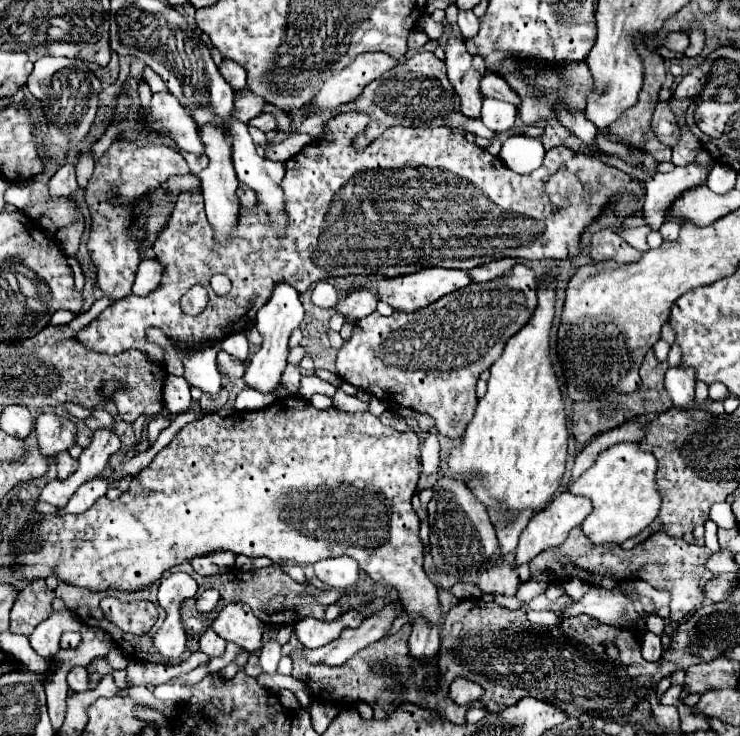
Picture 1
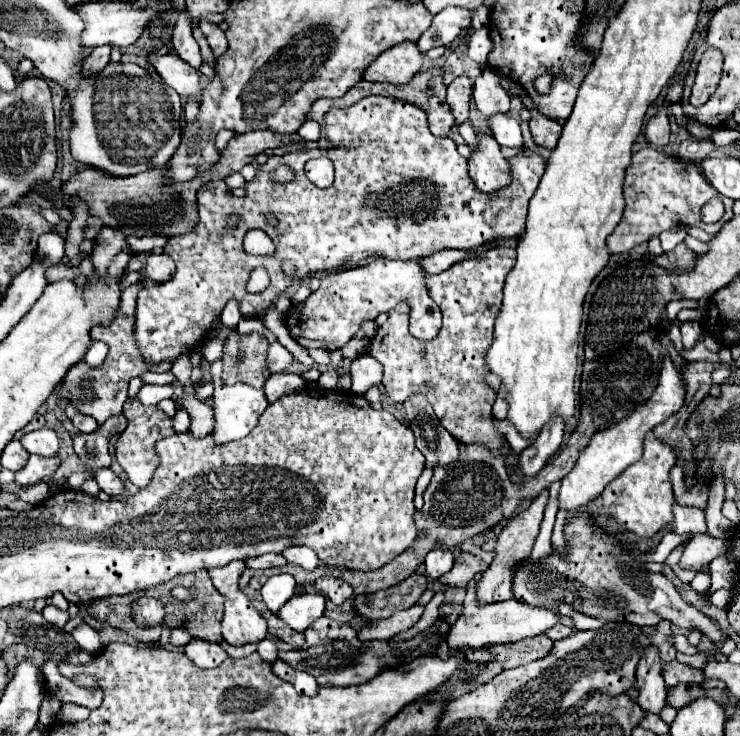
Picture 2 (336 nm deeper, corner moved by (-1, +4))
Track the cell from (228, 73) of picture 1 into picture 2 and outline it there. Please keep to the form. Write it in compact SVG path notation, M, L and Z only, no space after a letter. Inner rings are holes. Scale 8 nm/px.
M200 20L198 28L200 28L202 34L206 36L206 40L208 40L208 44L210 44L210 48L212 48L212 52L214 52L216 58L222 56L222 54L228 50L228 40L226 40L224 32L222 32L216 24L206 22L206 20Z

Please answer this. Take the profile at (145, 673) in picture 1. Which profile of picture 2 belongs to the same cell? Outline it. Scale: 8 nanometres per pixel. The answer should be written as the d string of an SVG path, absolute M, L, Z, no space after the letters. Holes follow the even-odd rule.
M176 628L170 634L170 646L174 646L174 648L184 648L190 640L192 640L192 636L182 628Z

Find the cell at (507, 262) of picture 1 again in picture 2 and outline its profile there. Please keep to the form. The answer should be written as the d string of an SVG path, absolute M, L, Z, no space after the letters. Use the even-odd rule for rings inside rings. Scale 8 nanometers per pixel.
M440 250L436 252L436 256L428 256L428 258L422 258L418 260L422 264L422 268L428 272L428 274L440 274L448 268L452 268L452 264L460 262L460 260L466 260L466 256L482 256L484 252L482 250L470 250L470 252L460 252L460 250Z

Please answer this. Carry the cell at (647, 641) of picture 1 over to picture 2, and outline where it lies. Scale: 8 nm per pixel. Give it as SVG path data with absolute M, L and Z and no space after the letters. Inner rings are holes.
M678 660L664 662L662 676L664 676L668 688L672 688L672 686L676 686L676 684L688 684L688 682L692 682L692 684L702 684L702 682L704 682L702 670L688 668L688 666L680 664Z

